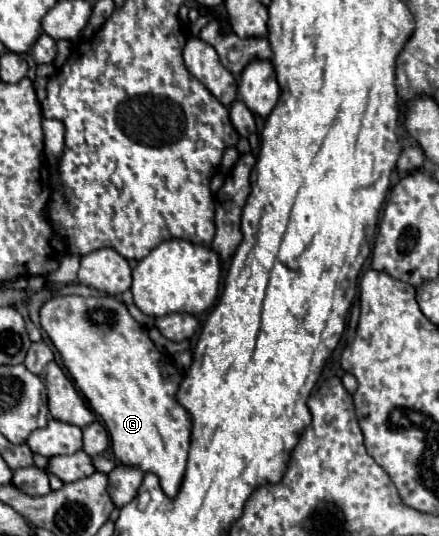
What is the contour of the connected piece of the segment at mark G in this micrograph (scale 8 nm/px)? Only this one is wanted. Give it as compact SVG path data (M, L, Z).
M59 296L49 300L41 308L41 326L59 350L63 364L67 366L75 386L85 394L93 412L97 412L111 436L111 448L115 458L125 466L135 466L143 474L151 472L159 478L159 484L165 496L175 498L181 480L185 476L187 466L187 452L191 442L191 416L189 412L177 402L177 390L183 380L183 374L175 368L169 370L167 358L157 350L153 340L149 338L147 328L143 328L127 310L127 306L111 296L105 298L83 298L83 296Z

